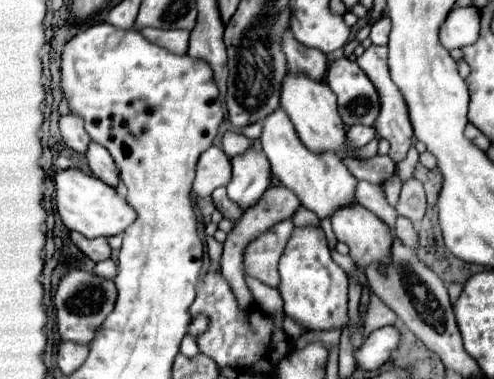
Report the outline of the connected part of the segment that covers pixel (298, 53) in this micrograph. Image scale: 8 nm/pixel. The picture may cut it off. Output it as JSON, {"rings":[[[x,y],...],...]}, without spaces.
{"rings":[[[290,29],[282,33],[282,51],[286,55],[288,69],[302,71],[310,79],[322,79],[326,71],[326,55],[318,49],[310,49],[302,43],[298,43]]]}

